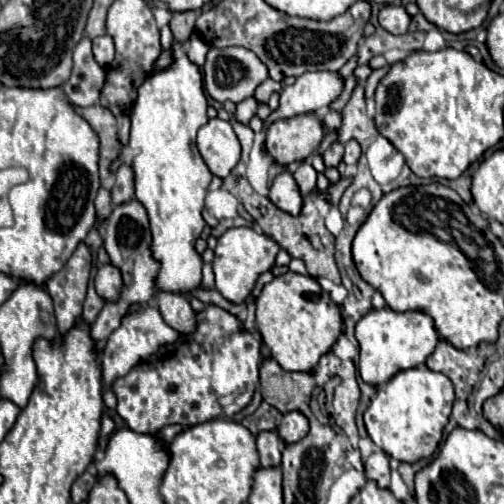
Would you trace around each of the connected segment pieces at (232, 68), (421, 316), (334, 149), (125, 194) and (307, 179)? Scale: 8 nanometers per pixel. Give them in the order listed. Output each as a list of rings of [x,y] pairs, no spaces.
[[[211,47],[207,53],[207,61],[203,65],[203,83],[205,83],[205,91],[215,99],[215,101],[227,101],[231,99],[233,103],[241,103],[247,97],[253,97],[255,89],[259,87],[259,83],[263,83],[269,77],[269,71],[265,67],[265,63],[261,63],[257,59],[257,55],[253,55],[253,51],[245,49],[245,47]]]
[[[389,307],[371,309],[367,315],[363,315],[355,327],[355,337],[361,347],[359,375],[365,383],[371,385],[387,383],[395,373],[425,363],[425,359],[435,351],[435,345],[439,343],[439,335],[429,315],[423,311],[397,313]]]
[[[333,141],[333,145],[323,153],[323,161],[327,167],[337,167],[341,159],[343,159],[343,143]]]
[[[121,165],[117,169],[111,197],[113,197],[113,203],[117,203],[117,205],[133,199],[133,169],[129,165]]]
[[[301,161],[293,167],[293,175],[299,183],[299,189],[303,195],[311,193],[315,189],[315,181],[317,181],[317,171],[313,169],[313,165],[309,161]]]

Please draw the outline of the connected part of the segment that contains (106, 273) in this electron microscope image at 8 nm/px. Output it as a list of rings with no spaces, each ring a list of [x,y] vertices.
[[[113,263],[99,265],[97,275],[95,275],[95,289],[103,299],[115,301],[119,297],[121,283],[123,283],[121,281],[121,271],[117,271],[117,267],[113,267]]]

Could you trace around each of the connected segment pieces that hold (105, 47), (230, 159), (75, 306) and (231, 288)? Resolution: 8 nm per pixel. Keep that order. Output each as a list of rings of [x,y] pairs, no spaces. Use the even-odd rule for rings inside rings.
[[[101,35],[93,39],[93,55],[97,59],[99,65],[109,65],[113,61],[115,55],[115,47],[113,47],[113,39],[109,35]]]
[[[219,117],[209,119],[209,123],[199,129],[197,145],[211,173],[221,179],[227,177],[229,171],[239,163],[241,145],[229,121]]]
[[[79,243],[73,255],[67,259],[65,267],[53,273],[45,283],[55,303],[55,317],[61,335],[81,317],[81,303],[85,299],[89,273],[91,251],[85,243]]]
[[[233,227],[225,231],[215,247],[215,259],[213,259],[215,287],[221,291],[225,299],[233,303],[243,303],[253,291],[257,277],[275,265],[279,249],[281,249],[279,243],[275,243],[269,235],[257,233],[251,227]]]

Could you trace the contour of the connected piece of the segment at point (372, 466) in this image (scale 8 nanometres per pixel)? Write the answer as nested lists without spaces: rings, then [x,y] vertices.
[[[375,451],[365,461],[365,475],[367,479],[377,481],[379,487],[389,487],[389,457],[385,451]]]

